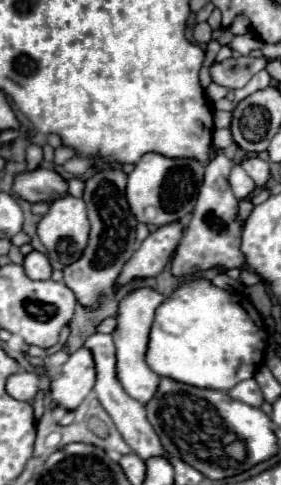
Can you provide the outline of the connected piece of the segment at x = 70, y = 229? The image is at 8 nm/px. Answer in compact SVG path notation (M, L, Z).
M69 194L53 200L47 214L37 224L37 236L39 236L41 244L47 248L47 258L53 268L63 270L65 266L75 262L75 258L81 256L81 252L87 244L87 236L89 236L89 220L87 220L85 202L81 198L73 198Z

